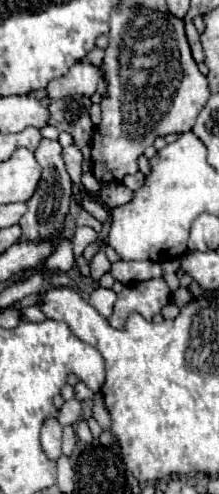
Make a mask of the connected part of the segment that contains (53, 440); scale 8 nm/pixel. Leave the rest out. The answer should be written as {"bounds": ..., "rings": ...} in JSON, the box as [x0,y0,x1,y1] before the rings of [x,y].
{"bounds":[41,417,61,463],"rings":[[[47,417],[41,427],[41,449],[53,463],[61,457],[61,429],[57,417]]]}

